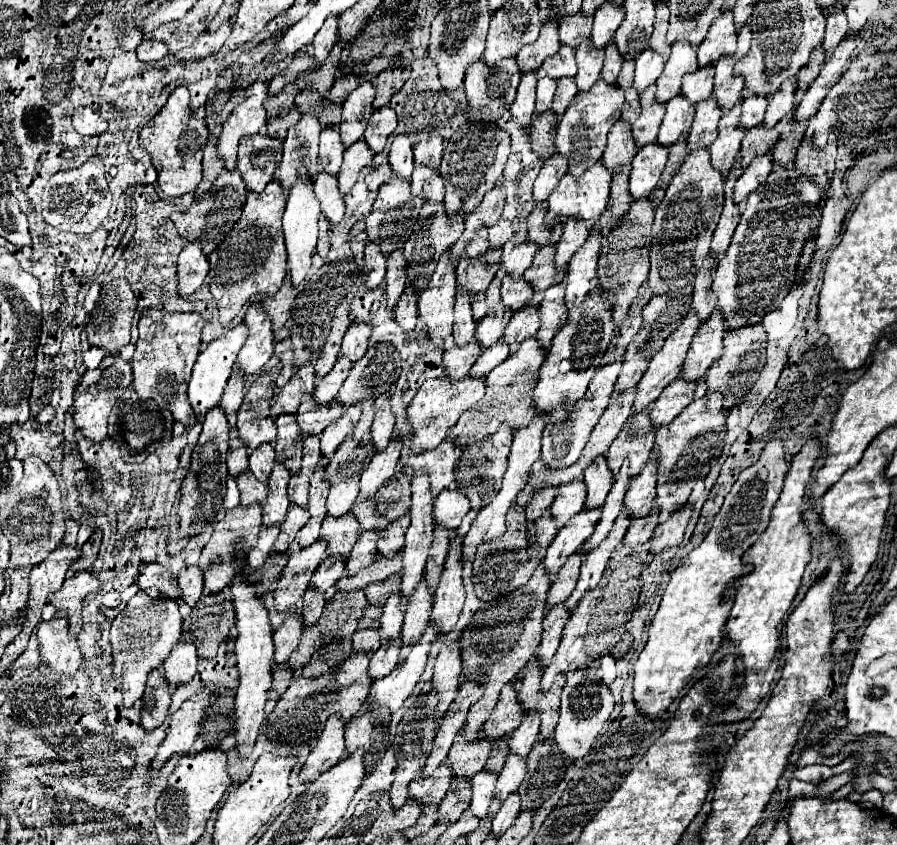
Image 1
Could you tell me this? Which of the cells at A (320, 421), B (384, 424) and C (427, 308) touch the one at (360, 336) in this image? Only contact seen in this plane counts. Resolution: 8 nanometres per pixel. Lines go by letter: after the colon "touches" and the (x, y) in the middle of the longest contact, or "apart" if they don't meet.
A: apart
B: apart
C: apart

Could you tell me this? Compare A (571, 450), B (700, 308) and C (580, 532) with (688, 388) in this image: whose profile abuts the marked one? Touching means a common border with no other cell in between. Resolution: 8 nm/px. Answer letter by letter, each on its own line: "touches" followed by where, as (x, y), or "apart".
A: apart
B: apart
C: apart

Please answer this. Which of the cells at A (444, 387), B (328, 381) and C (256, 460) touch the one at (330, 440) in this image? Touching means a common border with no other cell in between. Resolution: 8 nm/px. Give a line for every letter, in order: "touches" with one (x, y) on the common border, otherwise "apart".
A: apart
B: apart
C: apart

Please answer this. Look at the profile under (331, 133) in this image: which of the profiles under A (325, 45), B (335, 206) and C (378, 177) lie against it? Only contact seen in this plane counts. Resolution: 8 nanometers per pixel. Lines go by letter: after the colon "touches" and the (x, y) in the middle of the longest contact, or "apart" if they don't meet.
A: apart
B: touches (329, 173)
C: apart

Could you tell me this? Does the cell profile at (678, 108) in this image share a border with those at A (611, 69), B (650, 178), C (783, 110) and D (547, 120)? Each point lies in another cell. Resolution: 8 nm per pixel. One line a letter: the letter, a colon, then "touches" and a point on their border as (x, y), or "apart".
A: apart
B: touches (662, 144)
C: apart
D: apart

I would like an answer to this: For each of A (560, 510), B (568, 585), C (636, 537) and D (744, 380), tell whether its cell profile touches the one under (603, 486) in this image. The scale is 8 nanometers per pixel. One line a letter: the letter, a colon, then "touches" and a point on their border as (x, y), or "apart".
A: touches (586, 491)
B: apart
C: apart
D: apart

